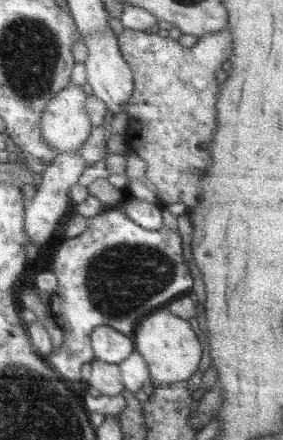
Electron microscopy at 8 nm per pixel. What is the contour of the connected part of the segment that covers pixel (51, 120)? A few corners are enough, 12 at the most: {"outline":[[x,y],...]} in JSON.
{"outline":[[72,84],[44,110],[43,136],[76,151],[93,125],[86,94]]}

